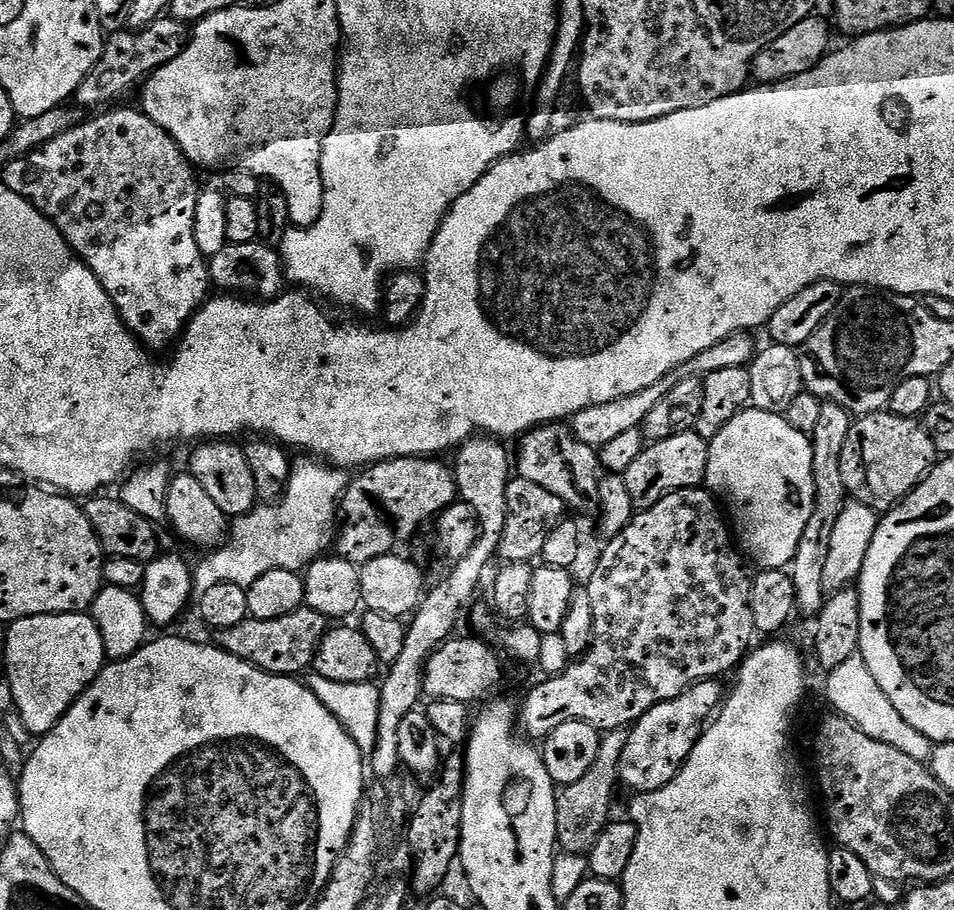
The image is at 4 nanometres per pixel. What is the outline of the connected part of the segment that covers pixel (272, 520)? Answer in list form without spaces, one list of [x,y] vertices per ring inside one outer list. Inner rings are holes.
[[[300,458],[292,465],[292,476],[288,480],[288,489],[278,502],[264,502],[247,512],[244,516],[235,517],[230,524],[230,535],[226,543],[207,553],[208,556],[194,568],[196,578],[196,592],[201,593],[218,586],[218,582],[234,582],[247,587],[262,574],[270,574],[270,570],[297,570],[307,569],[313,560],[323,557],[329,551],[334,540],[334,521],[338,516],[340,497],[344,495],[350,479],[347,471],[333,466],[327,462],[321,462],[316,458]]]

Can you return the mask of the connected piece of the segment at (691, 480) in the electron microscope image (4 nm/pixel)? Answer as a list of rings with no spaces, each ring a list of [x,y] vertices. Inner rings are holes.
[[[695,430],[651,441],[622,473],[624,488],[630,490],[633,505],[643,510],[671,492],[701,487],[706,481],[708,446],[709,441],[702,439]]]

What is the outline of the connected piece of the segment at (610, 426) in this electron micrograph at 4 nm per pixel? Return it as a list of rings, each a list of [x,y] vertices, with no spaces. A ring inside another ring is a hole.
[[[747,331],[730,334],[725,340],[719,340],[717,344],[710,346],[710,350],[702,350],[702,354],[698,354],[690,362],[682,365],[681,368],[676,368],[674,371],[666,373],[662,379],[654,382],[652,386],[646,386],[644,390],[638,390],[629,396],[620,396],[614,402],[595,404],[586,410],[576,413],[570,420],[572,433],[582,443],[591,448],[597,450],[604,448],[606,442],[614,442],[614,438],[618,438],[618,434],[622,434],[625,430],[640,428],[644,423],[646,414],[650,414],[650,410],[666,394],[666,390],[674,390],[674,386],[679,380],[684,380],[687,376],[703,378],[714,374],[714,370],[730,370],[731,368],[745,367],[754,356],[752,340],[748,336],[751,335]]]

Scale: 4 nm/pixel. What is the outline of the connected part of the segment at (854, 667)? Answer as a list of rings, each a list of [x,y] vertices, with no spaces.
[[[859,654],[846,658],[842,666],[834,666],[828,673],[828,685],[824,692],[832,703],[831,711],[838,716],[845,716],[851,724],[858,726],[862,734],[870,734],[870,738],[878,738],[880,742],[886,742],[888,746],[894,746],[896,750],[902,750],[902,754],[910,754],[910,758],[931,761],[934,741],[924,736],[898,710],[894,710],[894,702],[882,694],[882,686],[874,682],[874,674],[870,674],[870,666]]]

